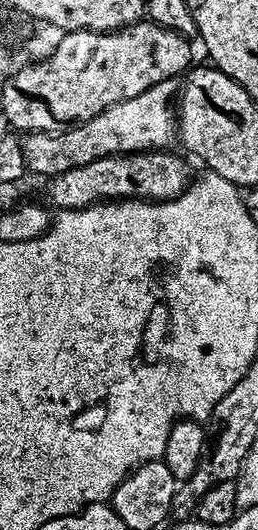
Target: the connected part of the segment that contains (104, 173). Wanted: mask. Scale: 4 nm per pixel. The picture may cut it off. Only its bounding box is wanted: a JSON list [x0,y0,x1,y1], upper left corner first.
[47,151,190,210]

